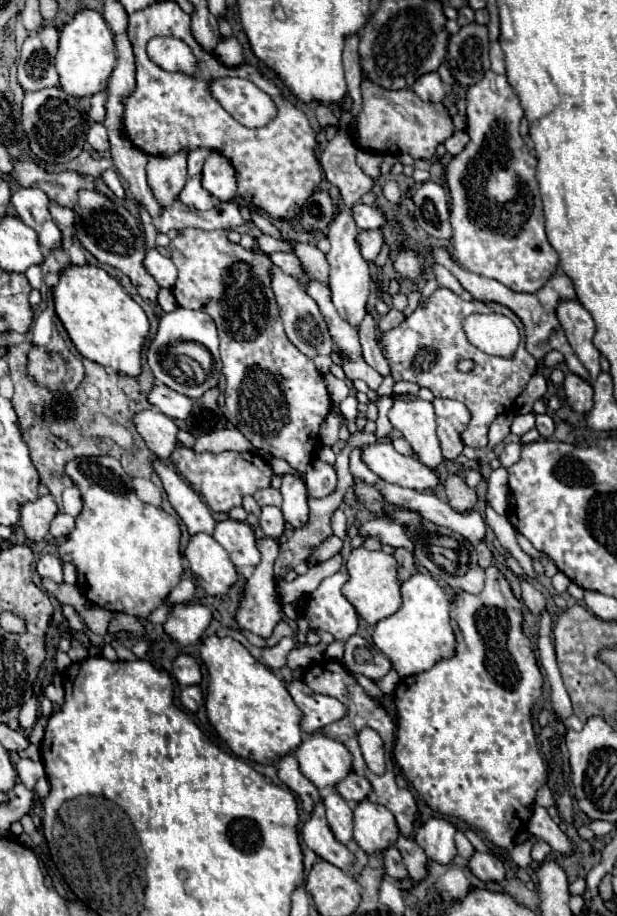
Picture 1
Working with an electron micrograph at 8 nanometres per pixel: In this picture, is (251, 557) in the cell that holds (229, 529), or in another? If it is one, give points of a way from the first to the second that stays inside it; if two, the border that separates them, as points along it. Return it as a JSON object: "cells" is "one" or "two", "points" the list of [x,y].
{"cells":"one","points":[[240,541]]}

